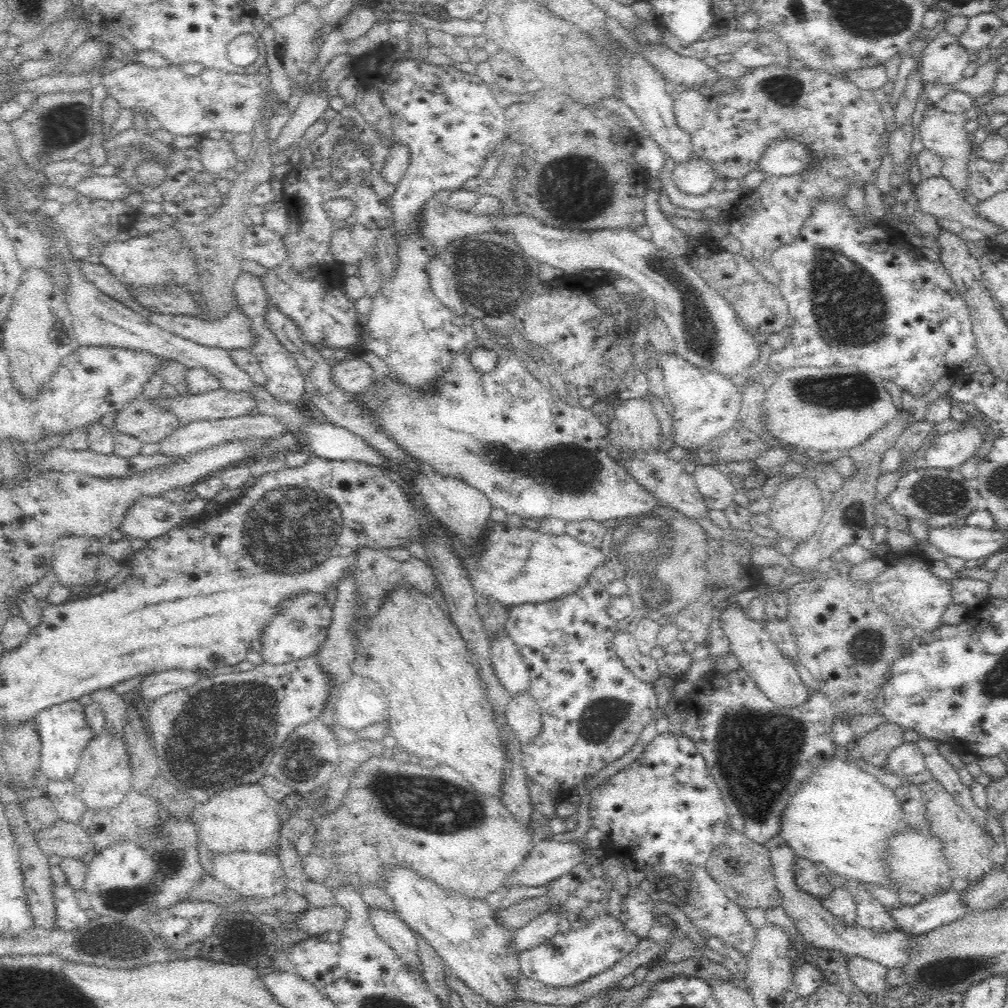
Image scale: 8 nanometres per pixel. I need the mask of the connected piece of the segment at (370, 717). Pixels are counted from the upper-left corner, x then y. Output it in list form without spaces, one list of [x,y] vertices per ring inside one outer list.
[[[354,675],[340,689],[335,714],[344,730],[358,731],[388,719],[389,698],[368,678]]]

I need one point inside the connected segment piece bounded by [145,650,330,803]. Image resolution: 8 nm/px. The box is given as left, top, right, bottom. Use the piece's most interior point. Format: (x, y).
(249, 714)

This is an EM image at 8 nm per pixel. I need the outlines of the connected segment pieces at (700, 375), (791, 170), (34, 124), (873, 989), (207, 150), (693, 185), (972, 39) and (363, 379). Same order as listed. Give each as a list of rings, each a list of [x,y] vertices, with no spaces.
[[[677,354],[659,355],[656,361],[664,375],[667,404],[673,418],[673,427],[667,431],[667,436],[675,446],[685,449],[704,448],[710,440],[732,429],[742,408],[742,393],[730,378],[697,368]]]
[[[785,139],[776,146],[767,146],[757,162],[757,170],[774,177],[791,177],[806,170],[815,161],[815,154],[803,144]]]
[[[60,90],[60,92],[55,93],[41,93],[36,98],[36,102],[26,109],[18,120],[10,123],[20,159],[24,160],[30,169],[40,172],[53,162],[72,160],[80,150],[88,149],[95,134],[94,119],[96,113],[92,109],[91,103],[92,98],[89,90],[80,90],[80,92]]]
[[[846,955],[846,965],[848,973],[854,984],[866,995],[884,994],[890,990],[890,985],[886,981],[886,966],[877,962],[872,962],[866,958]]]
[[[202,137],[196,147],[200,151],[200,162],[212,175],[223,175],[227,170],[239,168],[239,158],[234,153],[232,143],[226,139]]]
[[[699,157],[690,162],[677,164],[671,176],[678,190],[692,196],[702,196],[710,191],[717,177],[713,162],[702,160]]]
[[[993,11],[979,13],[969,18],[966,30],[958,36],[958,41],[972,53],[982,47],[988,47],[992,38],[997,36],[998,28],[1005,22]]]
[[[356,358],[337,363],[330,380],[344,392],[358,393],[374,381],[372,373],[372,368],[362,358]]]

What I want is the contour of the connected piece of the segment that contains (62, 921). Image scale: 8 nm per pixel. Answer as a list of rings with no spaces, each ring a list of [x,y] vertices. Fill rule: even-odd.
[[[53,884],[54,905],[56,905],[56,924],[60,929],[71,931],[89,923],[86,910],[77,902],[77,892],[71,887]]]

